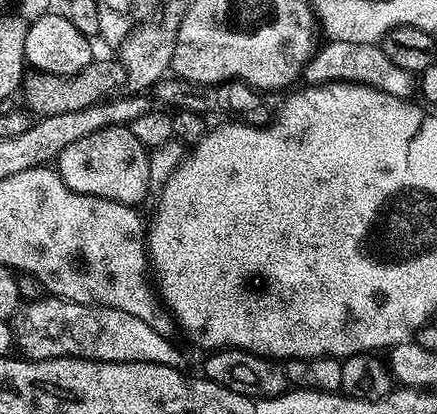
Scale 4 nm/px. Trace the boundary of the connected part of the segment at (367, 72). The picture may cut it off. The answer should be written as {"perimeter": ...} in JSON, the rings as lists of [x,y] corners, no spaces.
{"perimeter":[[[328,40],[317,49],[311,61],[304,65],[303,81],[309,86],[325,86],[328,82],[353,82],[370,88],[378,88],[390,96],[411,99],[417,93],[418,82],[414,74],[398,68],[377,43],[349,44],[347,40]]]}

